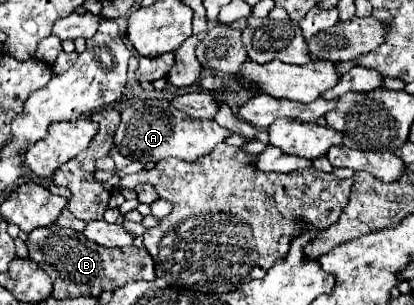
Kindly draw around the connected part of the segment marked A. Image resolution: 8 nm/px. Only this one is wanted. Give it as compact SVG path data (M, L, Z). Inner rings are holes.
M138 98L122 108L122 122L114 132L114 142L122 156L128 160L146 162L160 162L164 158L180 158L184 162L196 162L198 158L210 154L216 144L224 142L232 136L230 130L224 130L214 120L206 122L190 122L186 114L180 114L172 104L158 98Z

